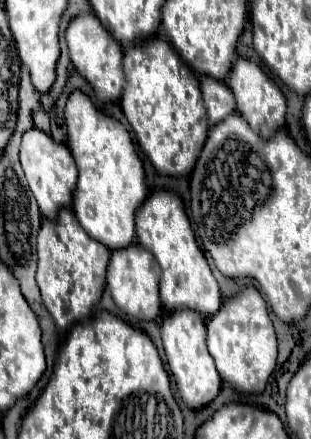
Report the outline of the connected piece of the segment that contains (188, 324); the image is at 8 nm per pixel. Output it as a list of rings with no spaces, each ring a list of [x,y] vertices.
[[[190,309],[174,311],[174,315],[164,315],[162,343],[168,357],[168,367],[178,383],[182,401],[192,409],[200,409],[208,405],[218,395],[222,387],[222,379],[218,379],[214,359],[210,359],[208,349],[206,349],[206,317]]]

